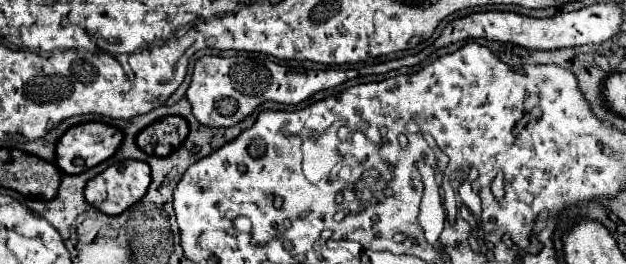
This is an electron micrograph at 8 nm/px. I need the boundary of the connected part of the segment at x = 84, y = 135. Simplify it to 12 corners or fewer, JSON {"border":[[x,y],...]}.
{"border":[[91,121],[57,143],[57,167],[83,173],[115,155],[123,131]]}

